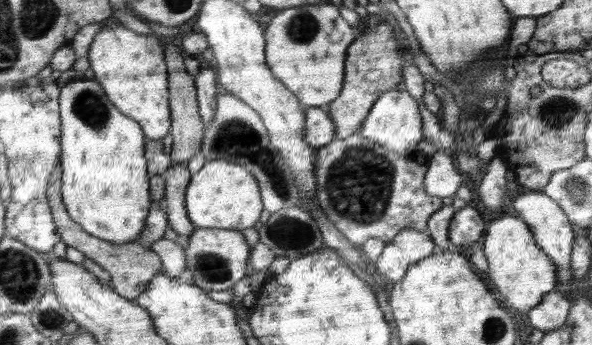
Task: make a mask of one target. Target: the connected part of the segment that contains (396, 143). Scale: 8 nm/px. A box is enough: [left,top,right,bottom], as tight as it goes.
[359,88,423,153]

